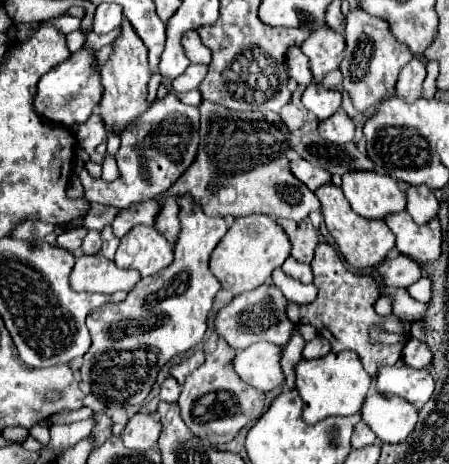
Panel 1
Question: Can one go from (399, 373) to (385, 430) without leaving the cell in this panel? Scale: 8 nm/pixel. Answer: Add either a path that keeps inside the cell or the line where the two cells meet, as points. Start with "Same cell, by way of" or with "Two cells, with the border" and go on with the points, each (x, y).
Two cells, with the border (373, 389), (383, 395), (399, 396), (399, 399), (406, 400), (407, 403), (412, 404), (417, 409)

